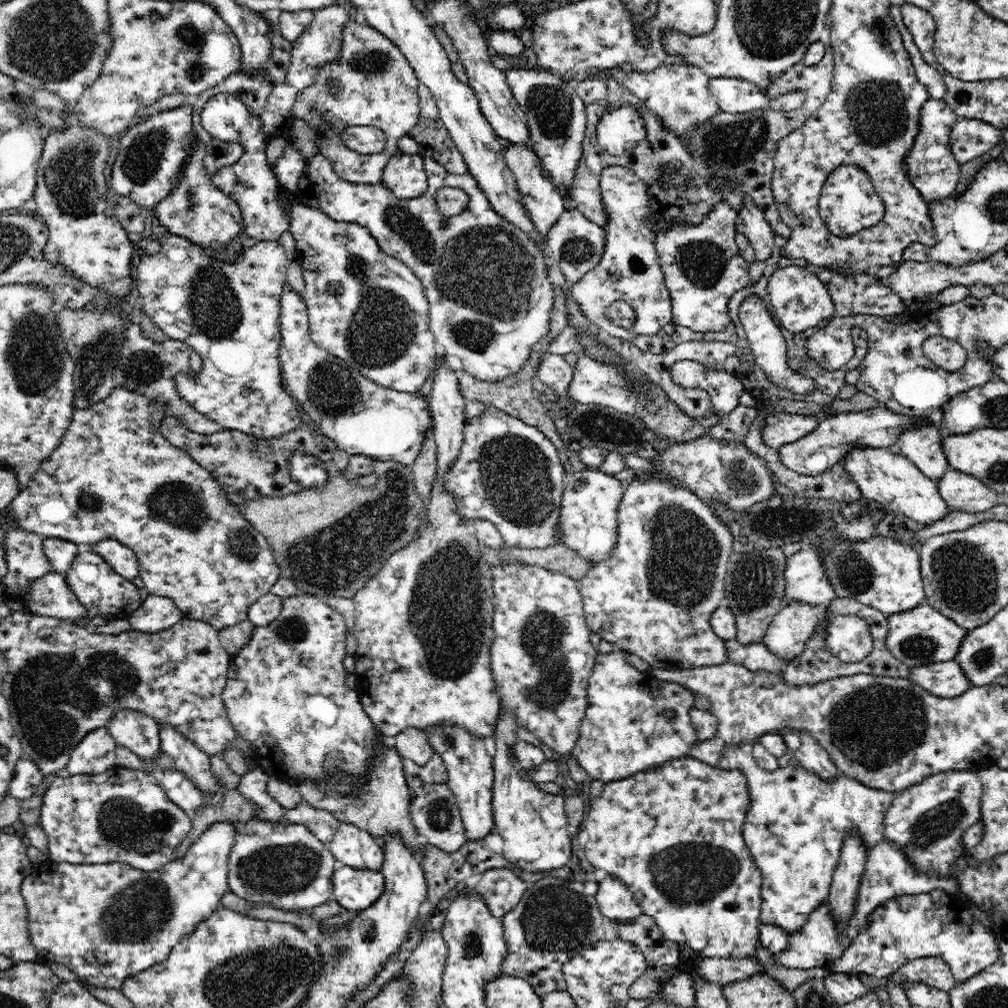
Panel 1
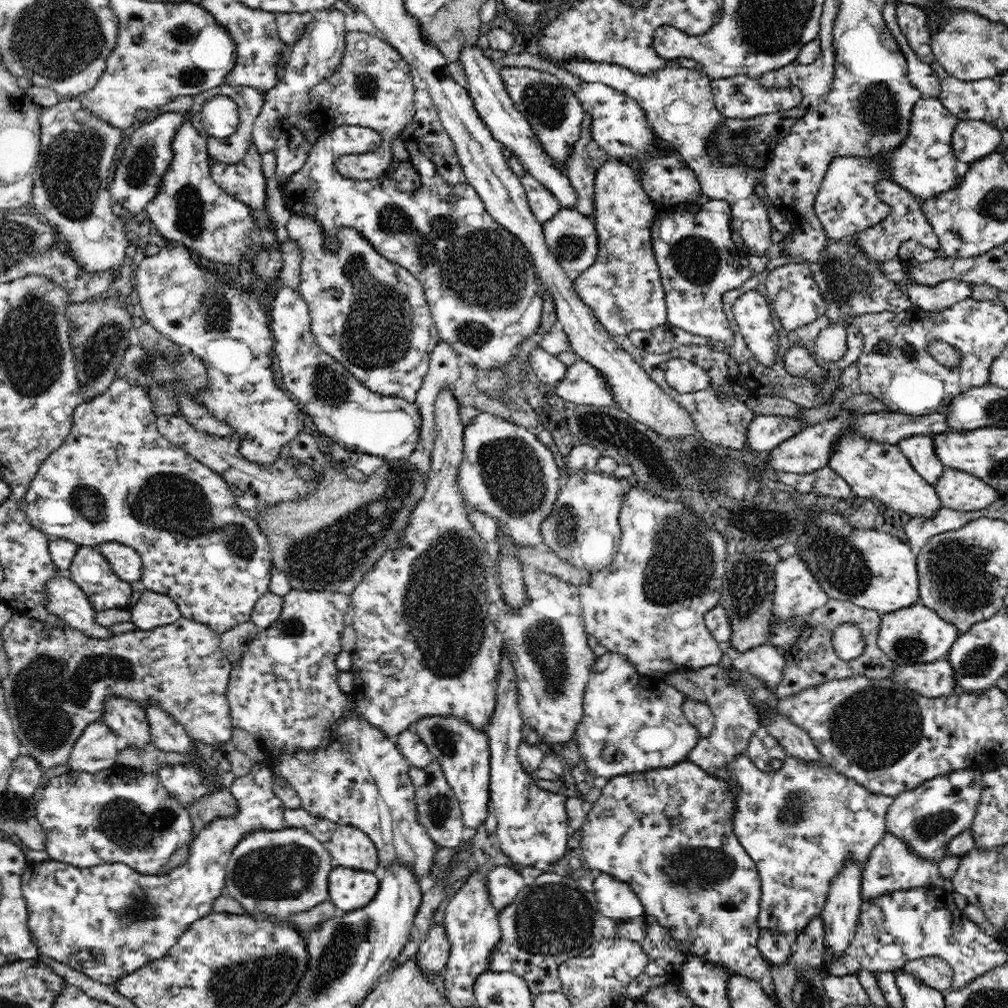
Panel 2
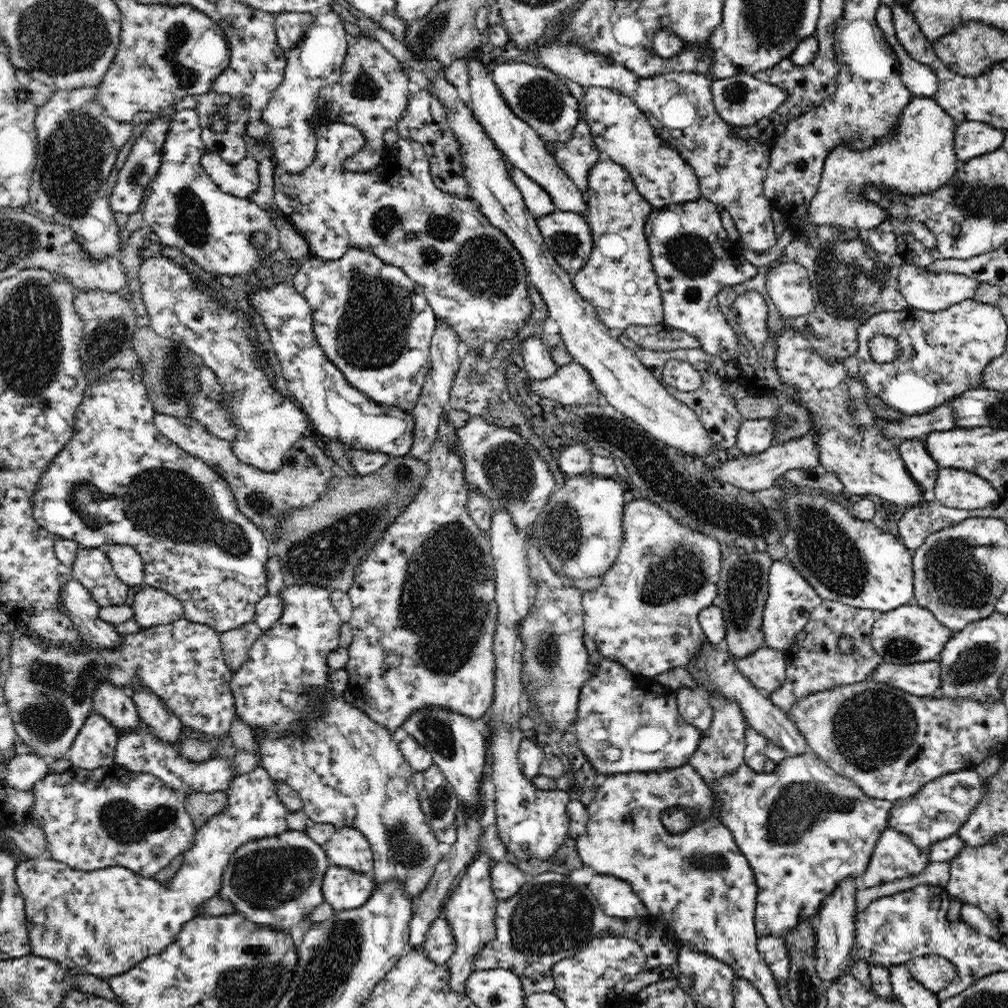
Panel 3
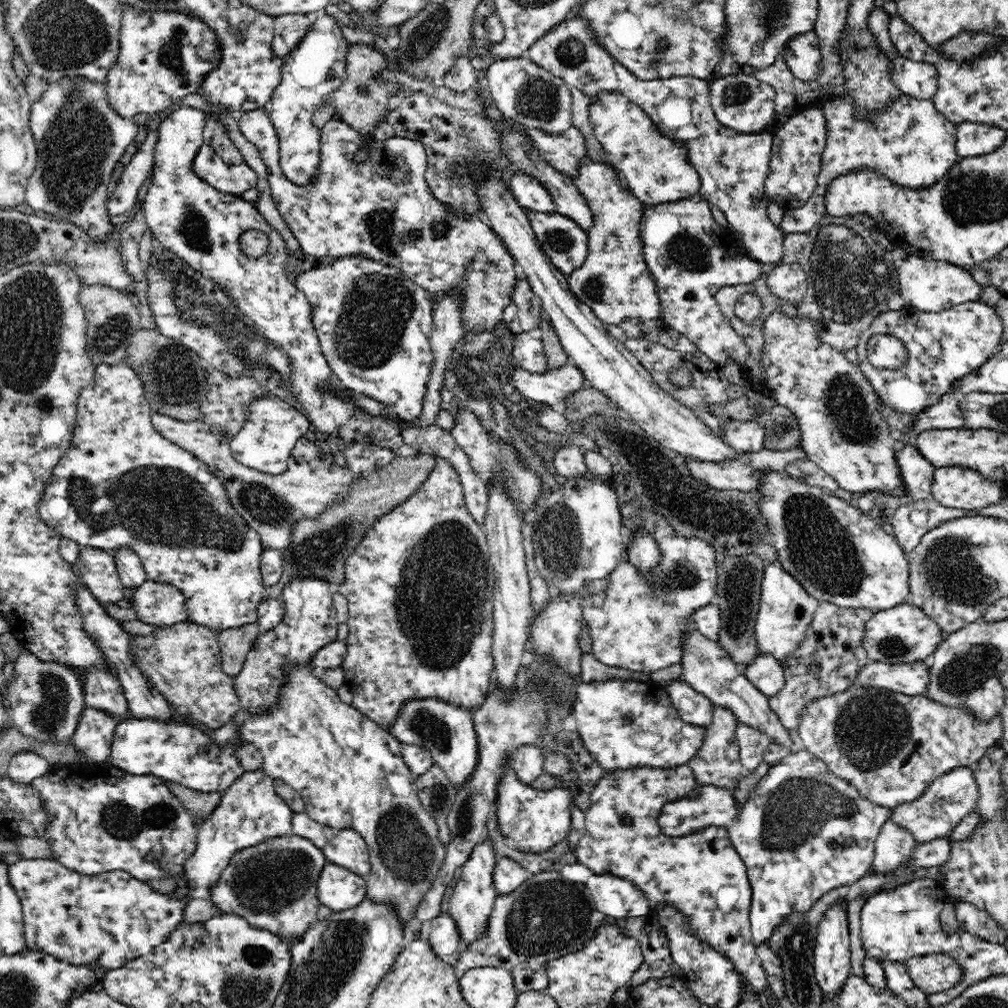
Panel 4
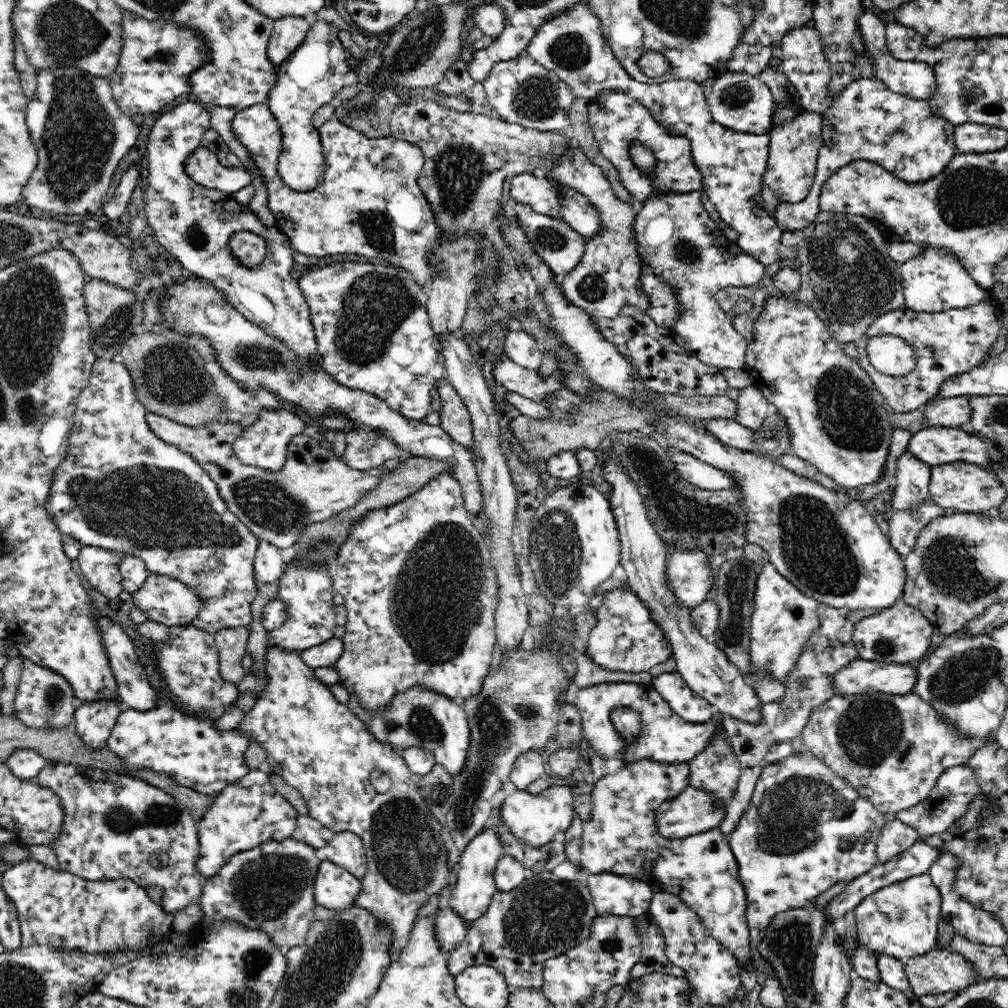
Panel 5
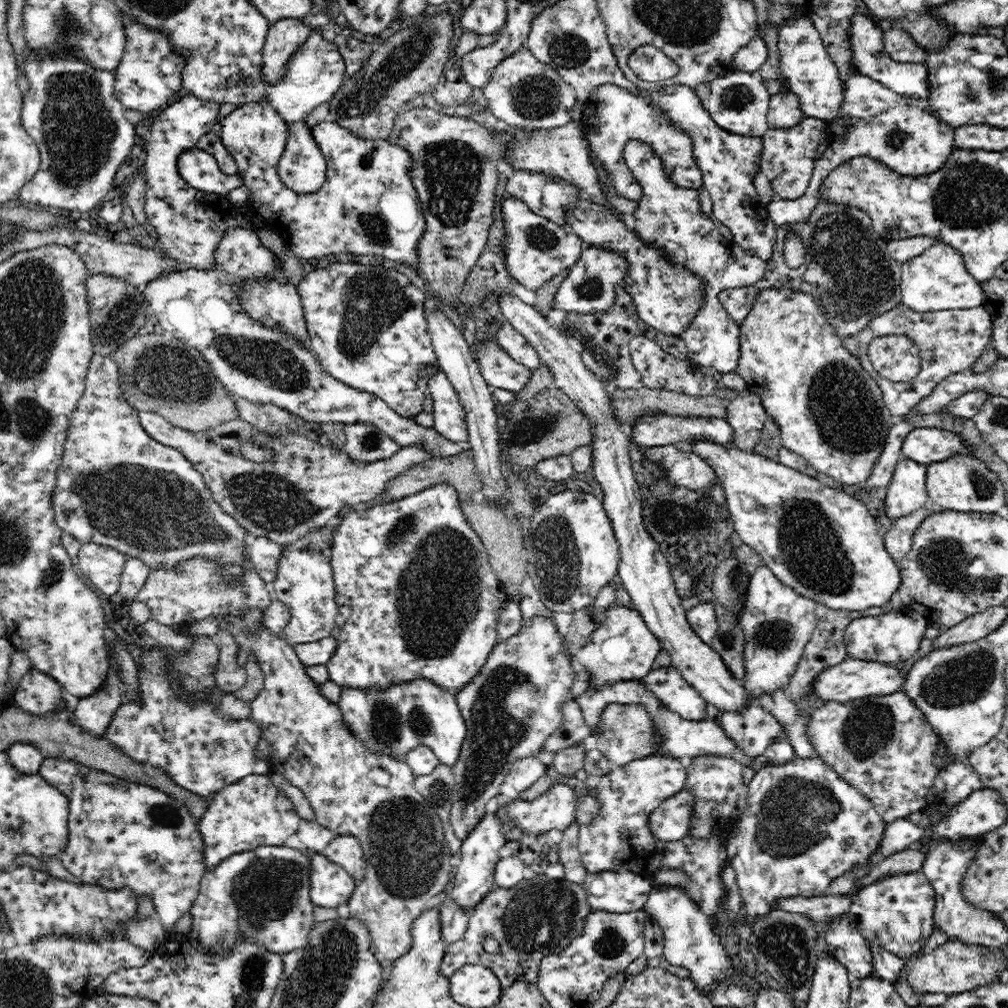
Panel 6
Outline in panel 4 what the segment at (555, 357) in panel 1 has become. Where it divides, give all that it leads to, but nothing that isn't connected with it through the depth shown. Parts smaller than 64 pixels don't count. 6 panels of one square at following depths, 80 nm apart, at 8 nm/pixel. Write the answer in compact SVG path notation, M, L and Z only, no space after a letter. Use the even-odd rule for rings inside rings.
M528 331L510 335L511 351L516 366L532 374L548 374L546 355L540 339L532 338Z

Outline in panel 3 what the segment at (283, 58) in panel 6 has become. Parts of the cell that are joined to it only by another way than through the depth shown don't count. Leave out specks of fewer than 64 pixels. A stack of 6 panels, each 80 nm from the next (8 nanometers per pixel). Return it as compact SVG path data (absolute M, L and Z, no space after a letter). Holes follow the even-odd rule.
M280 13L275 15L276 39L285 52L294 48L305 36L312 22L311 13Z

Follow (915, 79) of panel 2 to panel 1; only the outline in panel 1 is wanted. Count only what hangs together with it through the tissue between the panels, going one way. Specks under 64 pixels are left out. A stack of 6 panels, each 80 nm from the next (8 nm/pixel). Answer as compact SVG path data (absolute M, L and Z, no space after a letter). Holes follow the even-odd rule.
M903 32L902 41L906 50L909 51L910 60L913 62L914 72L917 79L926 87L930 99L940 100L946 94L946 85L940 72L924 62L919 48L914 43L914 37L908 32Z

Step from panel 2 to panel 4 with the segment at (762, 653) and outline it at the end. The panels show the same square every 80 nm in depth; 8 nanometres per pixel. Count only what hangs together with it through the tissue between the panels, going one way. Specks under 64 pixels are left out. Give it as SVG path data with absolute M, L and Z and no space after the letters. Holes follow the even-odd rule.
M759 654L748 666L741 666L746 678L768 698L785 686L784 667L773 654Z

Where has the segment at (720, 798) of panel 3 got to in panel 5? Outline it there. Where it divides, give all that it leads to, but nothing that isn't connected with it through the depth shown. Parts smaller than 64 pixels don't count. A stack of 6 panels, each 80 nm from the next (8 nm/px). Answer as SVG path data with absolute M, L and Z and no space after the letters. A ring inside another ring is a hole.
M798 750L775 765L764 765L752 792L750 806L744 810L729 836L741 885L745 887L751 941L756 945L762 942L775 914L809 906L812 900L837 882L848 884L875 866L878 863L876 840L888 819L888 814L882 814L845 779L806 750ZM688 786L682 794L663 802L655 814L658 832L664 838L684 838L719 826L726 809L710 792Z

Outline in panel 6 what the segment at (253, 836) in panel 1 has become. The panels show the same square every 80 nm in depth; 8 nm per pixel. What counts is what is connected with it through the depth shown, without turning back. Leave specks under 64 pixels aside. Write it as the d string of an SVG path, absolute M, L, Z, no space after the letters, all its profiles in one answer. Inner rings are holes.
M258 846L255 850L234 854L212 870L207 870L201 880L201 888L190 907L191 929L186 937L191 944L202 943L208 951L227 951L233 938L244 933L248 939L261 943L270 951L282 955L306 946L310 930L314 926L314 904L310 898L311 853L304 854L286 846Z

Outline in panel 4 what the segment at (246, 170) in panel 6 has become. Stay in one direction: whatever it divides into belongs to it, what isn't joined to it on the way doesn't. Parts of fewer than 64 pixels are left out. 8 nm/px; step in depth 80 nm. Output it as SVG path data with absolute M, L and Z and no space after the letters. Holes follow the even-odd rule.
M264 108L242 112L238 121L242 134L258 147L260 156L269 172L269 187L276 208L283 221L300 243L304 255L312 257L346 257L348 255L368 256L387 266L398 268L407 278L422 287L428 298L440 303L445 297L462 297L462 310L459 322L464 318L466 330L494 330L502 320L502 310L510 306L510 298L519 281L514 256L510 254L504 242L480 214L454 214L449 208L432 196L429 183L425 181L427 154L420 141L410 138L394 138L388 141L376 141L370 144L372 157L364 164L355 164L354 156L362 149L363 138L357 130L342 122L339 118L330 119L321 132L320 162L318 172L306 186L296 186L290 182L279 165L279 140L276 129ZM476 256L474 278L478 274L488 278L476 278L470 284L468 272L470 262Z

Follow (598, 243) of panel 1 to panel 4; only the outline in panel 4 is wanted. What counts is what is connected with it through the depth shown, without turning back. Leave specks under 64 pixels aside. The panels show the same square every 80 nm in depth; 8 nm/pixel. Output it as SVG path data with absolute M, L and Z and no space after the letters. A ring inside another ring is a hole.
M525 209L538 243L550 261L567 276L584 264L589 254L589 236L584 227L568 215L534 213Z

